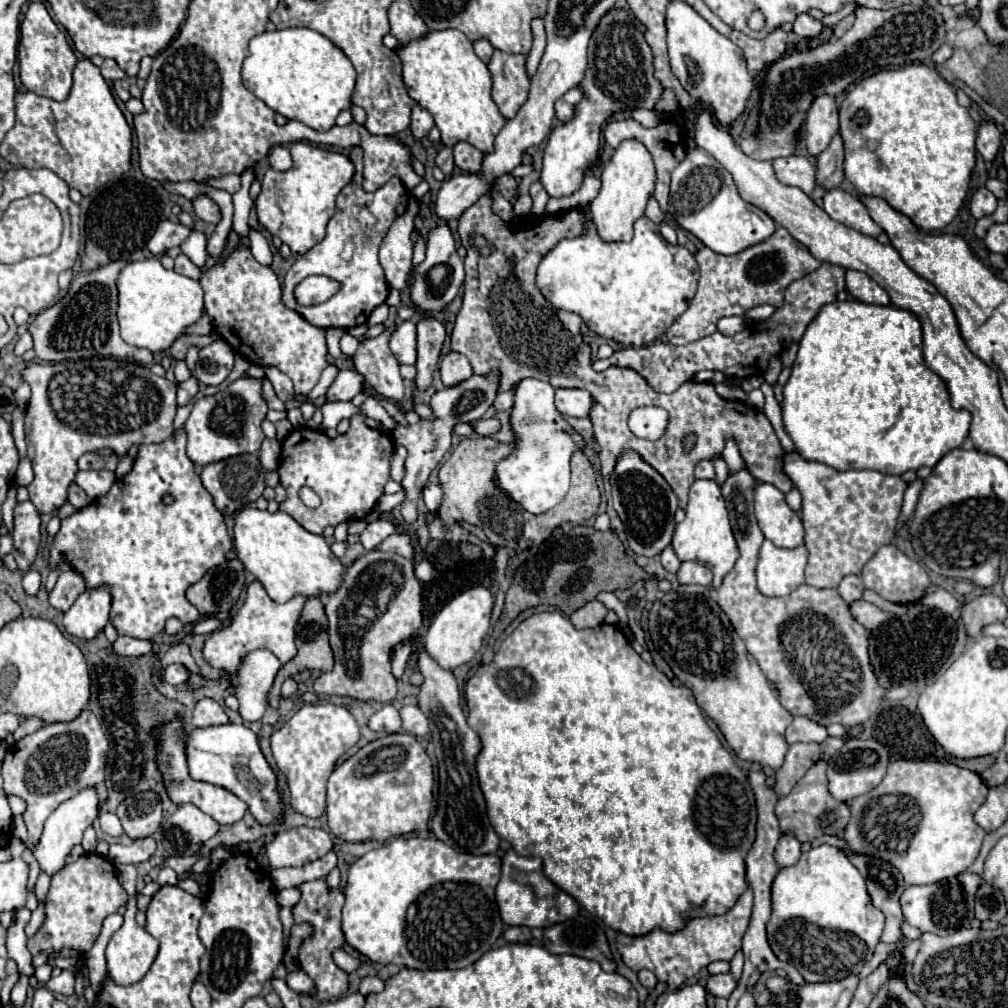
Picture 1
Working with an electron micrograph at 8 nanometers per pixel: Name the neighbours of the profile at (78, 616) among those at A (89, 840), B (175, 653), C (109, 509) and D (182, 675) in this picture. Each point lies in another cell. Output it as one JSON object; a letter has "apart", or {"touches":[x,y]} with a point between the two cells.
{"A":"apart","B":"apart","C":{"touches":[111,595]},"D":"apart"}

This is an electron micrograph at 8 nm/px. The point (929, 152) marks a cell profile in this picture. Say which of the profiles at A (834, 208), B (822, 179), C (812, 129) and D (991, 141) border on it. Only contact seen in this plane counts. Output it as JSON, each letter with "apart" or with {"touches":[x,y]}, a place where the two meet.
{"A":{"touches":[854,190]},"B":{"touches":[844,158]},"C":{"touches":[838,117]},"D":{"touches":[975,139]}}

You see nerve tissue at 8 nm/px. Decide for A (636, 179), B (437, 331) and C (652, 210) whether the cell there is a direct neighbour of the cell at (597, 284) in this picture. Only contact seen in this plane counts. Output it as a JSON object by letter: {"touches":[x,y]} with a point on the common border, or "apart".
{"A":{"touches":[615,241]},"B":"apart","C":{"touches":[650,220]}}

